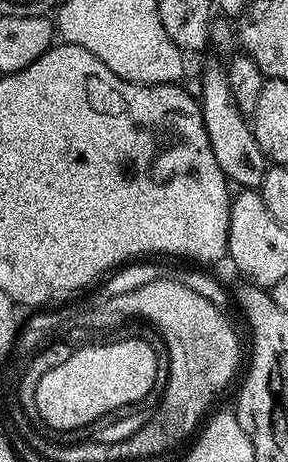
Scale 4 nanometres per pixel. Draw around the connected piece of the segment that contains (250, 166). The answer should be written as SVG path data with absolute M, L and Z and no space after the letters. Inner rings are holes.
M222 66L211 67L204 73L201 106L205 129L209 133L210 144L213 145L213 155L217 157L217 163L227 174L228 180L239 189L259 188L265 181L269 161L261 153L261 145L257 145L248 116L235 104L235 98L229 89L227 72Z

